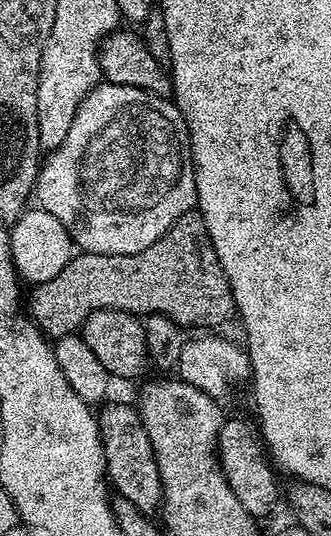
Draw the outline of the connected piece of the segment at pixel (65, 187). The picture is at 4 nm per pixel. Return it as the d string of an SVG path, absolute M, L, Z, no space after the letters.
M100 82L81 102L81 106L73 118L73 126L69 126L69 134L65 134L65 142L61 142L61 146L54 148L48 156L51 157L48 160L46 157L39 165L39 176L35 180L33 196L38 207L53 214L61 222L61 225L65 226L76 249L93 254L137 254L141 250L145 250L145 246L153 246L153 242L157 242L157 238L161 238L161 234L165 234L169 230L169 226L173 226L173 222L177 222L177 218L181 218L181 214L190 212L196 207L195 167L191 157L191 139L187 133L185 118L179 107L175 105L174 99L154 96L137 86Z

